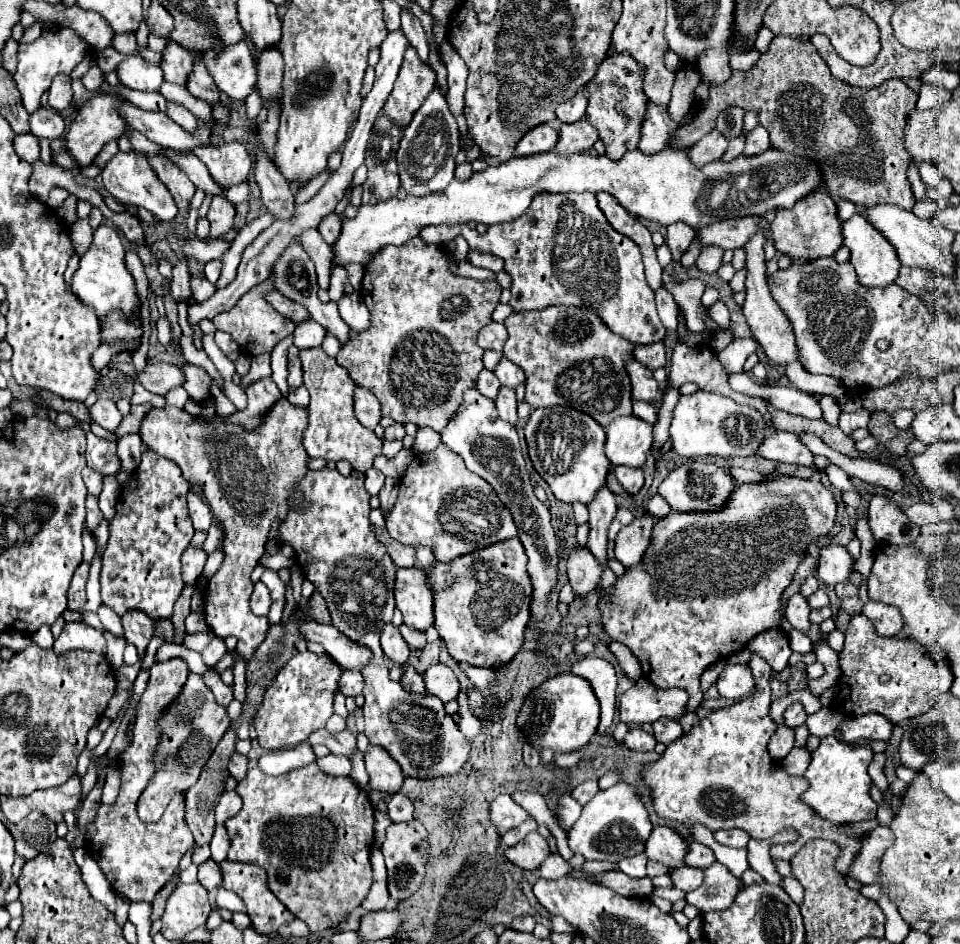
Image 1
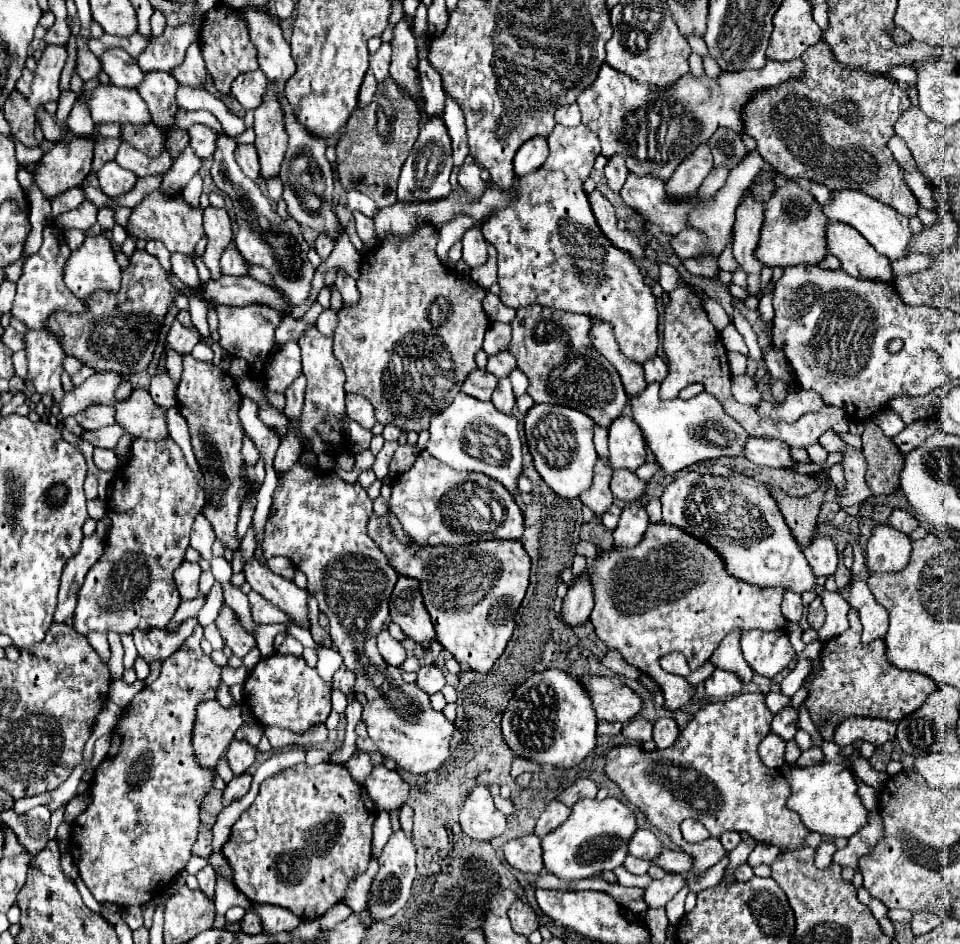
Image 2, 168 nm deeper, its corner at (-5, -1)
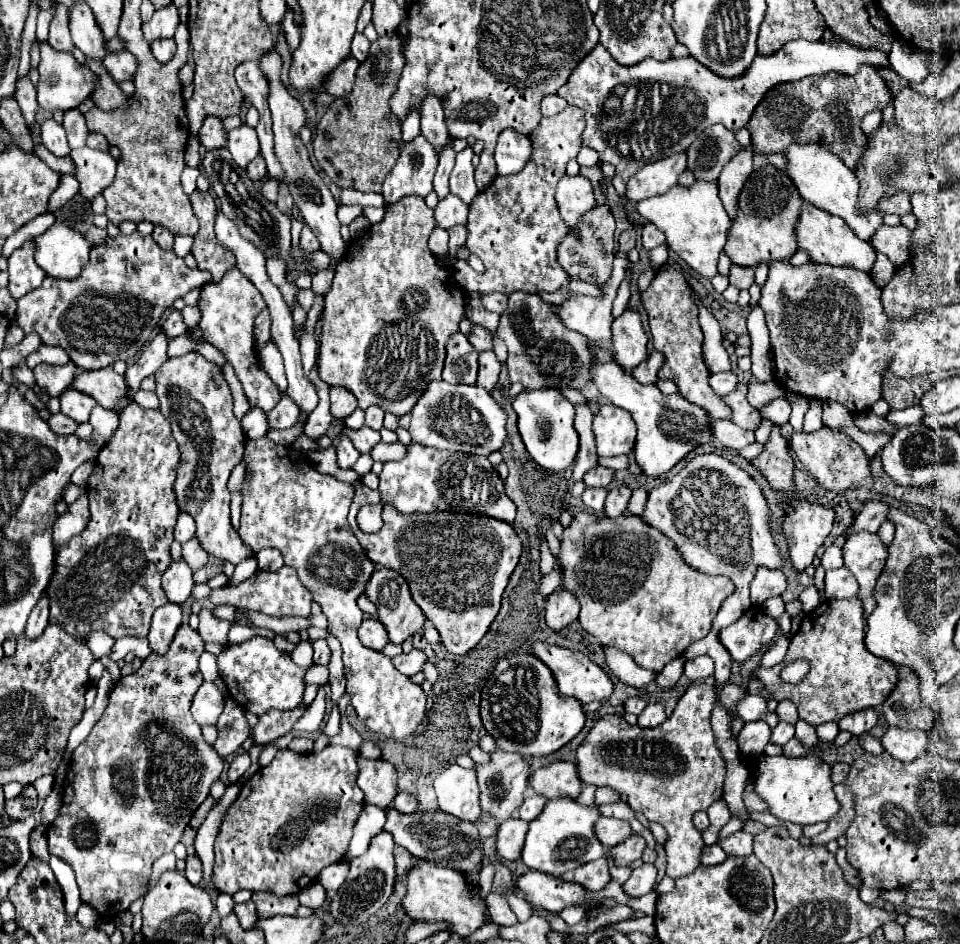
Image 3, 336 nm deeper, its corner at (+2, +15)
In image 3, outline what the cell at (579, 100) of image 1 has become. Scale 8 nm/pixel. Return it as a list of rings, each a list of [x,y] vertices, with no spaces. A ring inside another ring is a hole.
[[[551,94],[551,96],[545,96],[541,100],[541,114],[543,116],[553,116],[553,114],[561,112],[565,106],[567,106],[567,102],[563,98],[559,98],[557,94]]]

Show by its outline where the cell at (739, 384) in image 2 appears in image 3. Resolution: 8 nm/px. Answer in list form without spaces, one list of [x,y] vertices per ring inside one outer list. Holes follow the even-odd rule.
[[[721,372],[721,374],[711,374],[709,378],[711,388],[719,394],[725,396],[727,392],[733,392],[733,388],[737,386],[737,376],[733,372]]]

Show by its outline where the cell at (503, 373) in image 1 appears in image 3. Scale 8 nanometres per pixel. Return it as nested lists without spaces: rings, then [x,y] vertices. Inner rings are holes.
[[[471,326],[469,334],[467,334],[467,340],[471,342],[471,346],[477,350],[477,352],[483,352],[483,350],[491,350],[491,334],[481,328],[481,326]]]

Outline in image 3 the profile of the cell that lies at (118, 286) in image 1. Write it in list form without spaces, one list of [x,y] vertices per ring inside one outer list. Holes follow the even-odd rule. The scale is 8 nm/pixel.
[[[55,222],[47,232],[39,234],[33,242],[37,246],[37,254],[35,254],[37,266],[43,268],[47,272],[47,276],[65,278],[65,280],[79,276],[81,268],[89,262],[89,252],[93,248],[93,244],[89,240],[85,240],[83,234],[79,234],[77,230],[73,230],[61,222]]]

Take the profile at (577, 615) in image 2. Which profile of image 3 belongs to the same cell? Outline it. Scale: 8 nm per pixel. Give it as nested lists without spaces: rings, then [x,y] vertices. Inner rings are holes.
[[[557,590],[547,598],[545,622],[551,630],[563,630],[579,616],[579,602],[575,594],[567,590]]]

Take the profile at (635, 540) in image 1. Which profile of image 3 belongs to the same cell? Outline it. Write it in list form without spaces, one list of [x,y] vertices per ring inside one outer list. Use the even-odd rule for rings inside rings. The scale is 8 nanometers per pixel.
[[[619,486],[609,490],[607,500],[605,500],[605,514],[609,518],[619,518],[621,514],[627,512],[627,502],[631,498],[631,490],[627,486]]]

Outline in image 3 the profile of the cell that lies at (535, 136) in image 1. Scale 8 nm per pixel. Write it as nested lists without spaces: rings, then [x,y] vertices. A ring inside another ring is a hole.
[[[503,130],[497,148],[495,148],[495,164],[499,176],[517,174],[529,160],[533,148],[531,140],[525,134],[517,134],[513,130]]]

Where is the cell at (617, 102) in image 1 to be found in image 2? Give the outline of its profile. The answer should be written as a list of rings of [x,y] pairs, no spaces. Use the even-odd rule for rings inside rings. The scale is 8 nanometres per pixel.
[[[614,154],[614,156],[608,160],[606,168],[604,168],[604,176],[608,178],[608,186],[610,186],[614,192],[618,192],[618,190],[624,186],[624,180],[626,180],[626,176],[628,176],[628,168],[626,168],[626,164],[624,164],[624,158],[618,156],[618,154]]]

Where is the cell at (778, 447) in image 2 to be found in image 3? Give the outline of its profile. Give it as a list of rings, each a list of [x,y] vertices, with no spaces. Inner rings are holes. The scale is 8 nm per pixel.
[[[711,420],[711,428],[713,428],[713,438],[717,438],[723,446],[731,450],[741,450],[755,442],[753,432],[735,426],[731,420]]]

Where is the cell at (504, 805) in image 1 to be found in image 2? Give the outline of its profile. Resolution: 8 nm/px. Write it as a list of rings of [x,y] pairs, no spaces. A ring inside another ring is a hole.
[[[476,786],[466,798],[460,812],[462,830],[474,840],[492,840],[508,828],[508,818],[494,806],[494,798],[486,786]]]

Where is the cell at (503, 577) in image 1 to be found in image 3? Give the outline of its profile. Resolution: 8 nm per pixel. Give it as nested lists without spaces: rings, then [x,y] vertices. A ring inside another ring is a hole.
[[[355,482],[353,488],[355,496],[349,510],[349,526],[357,536],[359,544],[365,548],[365,554],[369,556],[369,560],[373,560],[373,564],[397,570],[407,580],[415,604],[423,610],[427,620],[435,624],[443,646],[457,656],[465,656],[485,636],[493,618],[499,612],[501,594],[521,556],[521,538],[517,536],[511,524],[501,520],[485,516],[461,516],[455,512],[429,512],[405,516],[397,512],[397,508],[393,508],[391,504],[383,504],[383,528],[377,534],[365,534],[357,528],[355,516],[361,506],[381,502],[381,494],[377,490],[367,488],[361,482]]]

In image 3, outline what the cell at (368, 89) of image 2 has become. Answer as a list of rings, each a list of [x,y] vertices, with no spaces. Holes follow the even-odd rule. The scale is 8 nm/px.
[[[347,56],[345,62],[341,62],[333,72],[329,72],[329,80],[325,80],[325,90],[331,96],[345,96],[349,94],[353,80],[355,80],[355,72],[359,68],[359,62],[353,56]]]

